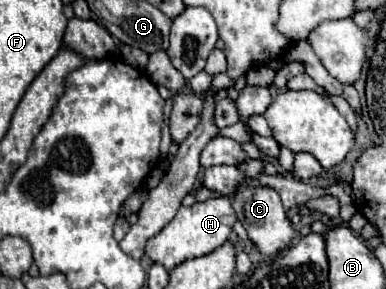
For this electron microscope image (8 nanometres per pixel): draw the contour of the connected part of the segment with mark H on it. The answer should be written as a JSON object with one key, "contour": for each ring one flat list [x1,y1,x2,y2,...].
{"contour":[[212,197,206,203,194,203,192,207,180,207,176,217,146,243,146,255,172,271,186,259,206,255,220,247,232,237,232,225,236,223,236,213,228,197]]}

